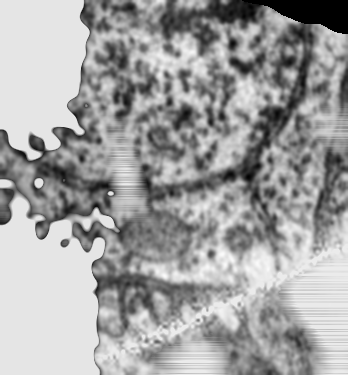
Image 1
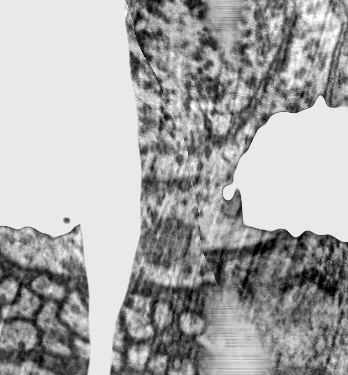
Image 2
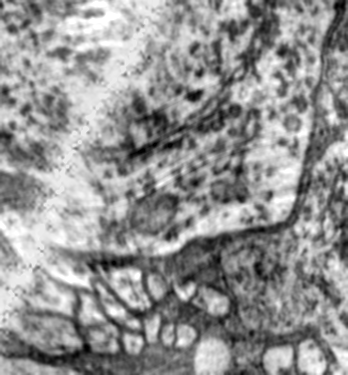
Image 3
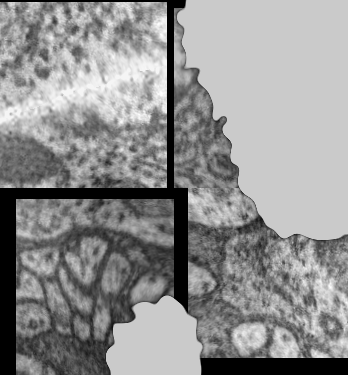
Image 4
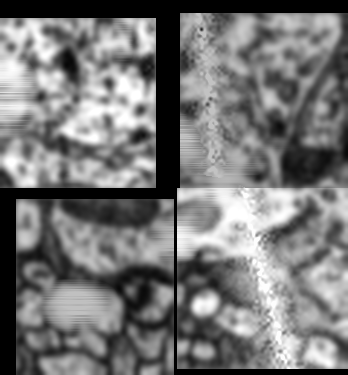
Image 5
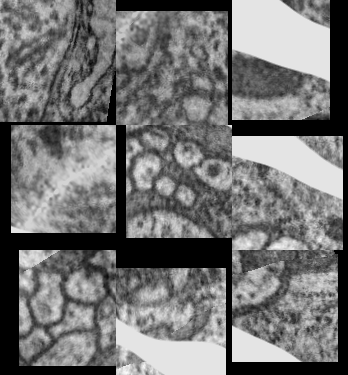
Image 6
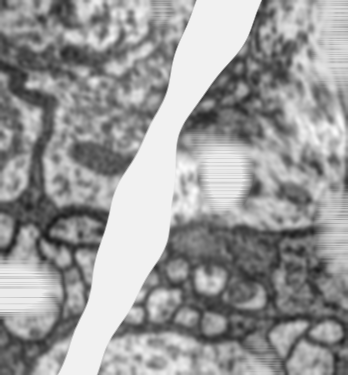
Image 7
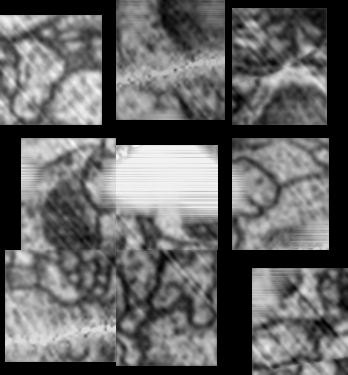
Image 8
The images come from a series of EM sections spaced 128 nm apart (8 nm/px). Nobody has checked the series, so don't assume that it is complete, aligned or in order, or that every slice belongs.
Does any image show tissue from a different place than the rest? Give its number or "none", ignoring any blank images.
8

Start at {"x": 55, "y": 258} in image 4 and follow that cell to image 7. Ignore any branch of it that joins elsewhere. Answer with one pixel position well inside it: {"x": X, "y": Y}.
{"x": 60, "y": 256}

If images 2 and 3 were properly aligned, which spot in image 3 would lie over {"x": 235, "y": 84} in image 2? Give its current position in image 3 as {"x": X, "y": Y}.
{"x": 224, "y": 68}

